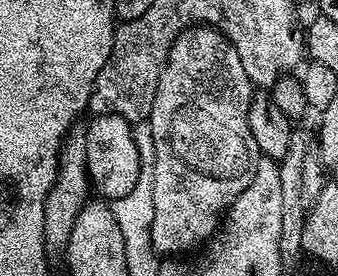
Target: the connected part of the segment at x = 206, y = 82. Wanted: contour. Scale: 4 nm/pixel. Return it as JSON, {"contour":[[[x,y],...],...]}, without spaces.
{"contour":[[[194,25],[179,33],[159,77],[155,101],[147,120],[151,125],[151,137],[155,137],[155,221],[151,221],[151,245],[158,256],[177,257],[180,251],[200,248],[213,236],[219,220],[235,197],[251,185],[259,158],[255,137],[251,137],[251,125],[247,125],[247,113],[254,94],[255,88],[247,77],[247,69],[243,69],[235,45],[231,45],[223,32],[208,25]]]}

